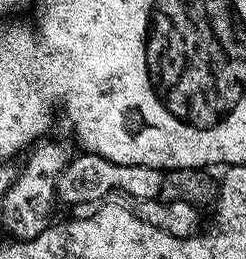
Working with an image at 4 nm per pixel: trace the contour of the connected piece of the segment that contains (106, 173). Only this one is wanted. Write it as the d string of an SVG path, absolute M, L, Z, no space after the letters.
M80 152L69 157L68 166L62 168L62 176L58 176L56 181L56 196L61 203L65 202L68 208L78 204L99 203L100 198L107 194L112 194L117 190L120 194L128 194L129 199L150 200L151 198L160 198L160 189L165 171L155 170L142 162L123 162L116 164L106 160L101 154L89 154Z

